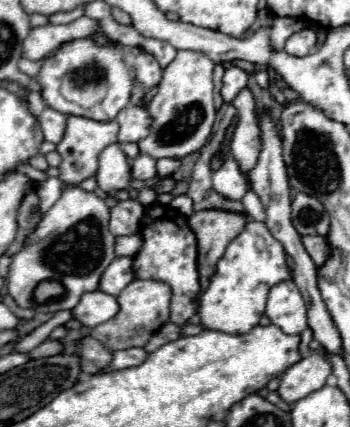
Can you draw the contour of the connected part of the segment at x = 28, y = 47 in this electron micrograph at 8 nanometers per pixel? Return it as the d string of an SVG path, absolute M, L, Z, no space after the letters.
M82 16L70 24L48 24L48 26L32 28L28 38L22 42L22 56L28 60L40 60L48 52L58 48L62 42L84 38L100 28L102 28L100 22L88 16Z

